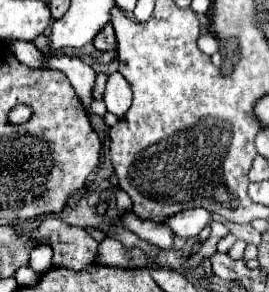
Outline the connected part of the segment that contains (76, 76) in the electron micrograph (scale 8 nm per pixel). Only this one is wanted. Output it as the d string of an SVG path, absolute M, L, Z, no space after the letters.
M52 56L52 60L48 62L48 68L66 72L80 102L84 104L86 112L90 112L90 104L94 102L94 80L96 80L94 70L76 56Z

